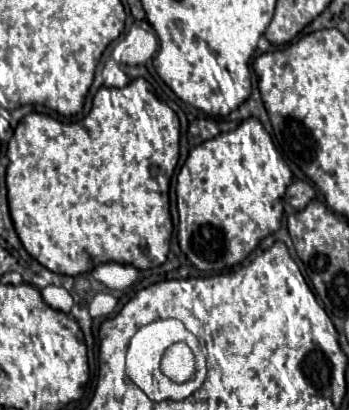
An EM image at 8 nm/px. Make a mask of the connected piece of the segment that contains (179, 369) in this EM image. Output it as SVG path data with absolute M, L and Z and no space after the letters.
M182 344L172 346L166 352L166 358L170 358L170 378L174 378L176 382L182 382L194 374L194 358Z

